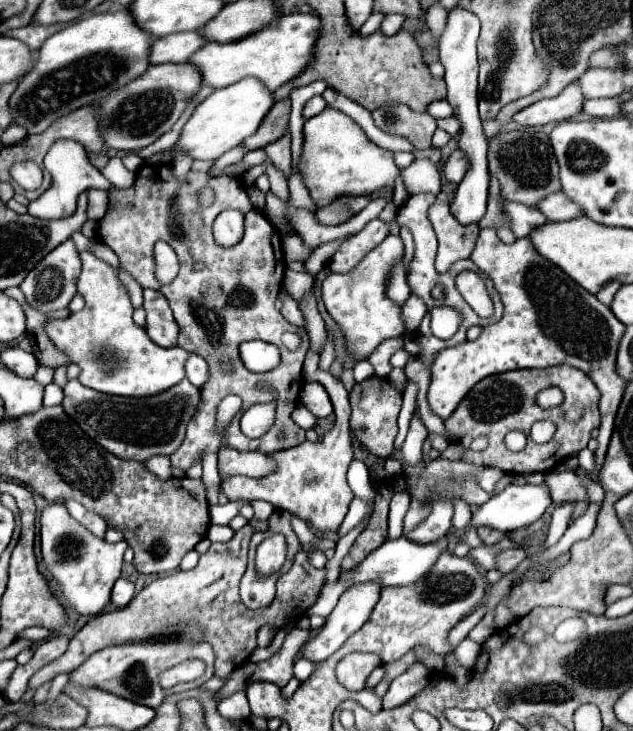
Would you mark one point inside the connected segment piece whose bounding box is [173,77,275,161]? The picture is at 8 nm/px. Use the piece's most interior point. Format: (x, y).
(228, 116)

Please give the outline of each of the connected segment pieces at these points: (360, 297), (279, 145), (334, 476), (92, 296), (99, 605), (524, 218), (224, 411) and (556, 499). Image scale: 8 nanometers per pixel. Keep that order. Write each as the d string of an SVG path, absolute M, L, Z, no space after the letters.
M389 235L377 249L371 251L369 257L365 257L355 271L351 273L329 273L321 287L321 299L329 311L329 315L339 325L345 347L349 355L355 361L367 359L371 351L389 337L401 337L405 331L403 319L401 319L401 307L393 303L385 295L385 283L391 265L403 255L403 241L401 237Z
M283 135L275 143L269 143L265 151L269 161L289 177L291 175L291 169L289 169L291 167L291 135Z
M309 351L305 357L303 373L307 381L319 381L327 389L331 403L335 407L335 417L337 417L335 425L315 443L305 441L297 447L273 453L271 457L277 461L277 469L271 475L261 477L261 479L251 479L243 475L227 477L221 483L221 489L229 501L263 499L267 503L273 503L273 507L277 509L287 509L305 521L309 519L321 531L337 531L343 517L347 515L351 499L355 497L345 479L347 467L353 461L353 441L351 441L351 427L349 427L349 415L351 415L349 397L339 377L331 375L329 371L319 369L319 355L315 355L313 351Z
M91 251L81 253L83 261L83 273L79 277L79 295L85 299L85 307L79 313L71 313L63 321L49 321L47 323L47 335L49 339L69 355L71 363L77 363L81 367L79 381L91 389L97 389L101 393L109 395L125 395L125 397L145 397L145 395L155 395L161 393L175 383L179 383L185 377L185 361L191 357L189 351L181 347L173 349L163 349L155 345L143 327L137 327L131 319L133 315L133 305L129 299L127 289L123 287L121 279L117 277L117 271L107 265L105 261L97 259Z
M49 503L43 509L39 523L45 569L59 581L69 605L81 615L101 615L111 603L111 589L115 581L121 577L123 553L129 547L127 541L107 543L105 539L97 539L69 515L63 503Z
M509 201L509 203L505 203L505 211L509 211L507 221L509 221L515 237L527 237L543 223L549 223L541 211L537 211L535 207L525 207L521 203Z
M237 395L225 397L217 407L217 428L226 428L239 411L241 411L241 399Z
M551 471L547 475L547 485L551 489L553 503L567 503L567 501L589 501L587 487L581 475L567 477L565 473Z

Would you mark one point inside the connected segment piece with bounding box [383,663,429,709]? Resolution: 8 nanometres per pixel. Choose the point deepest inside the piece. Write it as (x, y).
(405, 687)

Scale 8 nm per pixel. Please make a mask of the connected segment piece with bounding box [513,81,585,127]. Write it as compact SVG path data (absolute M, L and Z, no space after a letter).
M573 81L557 97L541 99L541 101L529 105L527 109L519 111L513 119L515 119L515 123L527 125L527 127L547 125L553 121L565 121L565 119L571 119L581 113L583 101L585 101L585 97L581 93L581 85L577 81Z

